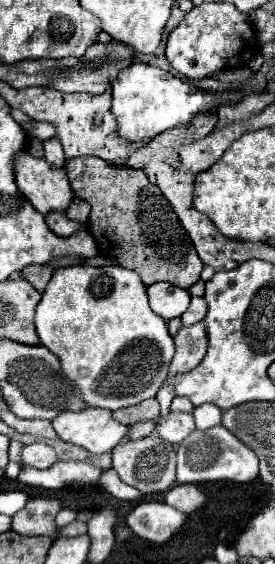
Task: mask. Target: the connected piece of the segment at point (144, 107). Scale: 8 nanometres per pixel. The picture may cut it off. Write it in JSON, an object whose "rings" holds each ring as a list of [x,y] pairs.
{"rings":[[[135,62],[125,68],[117,80],[113,80],[113,114],[117,118],[117,132],[131,142],[145,142],[165,132],[167,128],[175,128],[179,124],[189,124],[193,114],[207,112],[217,108],[217,96],[213,92],[195,90],[191,84],[181,78],[165,72],[161,68]]]}

